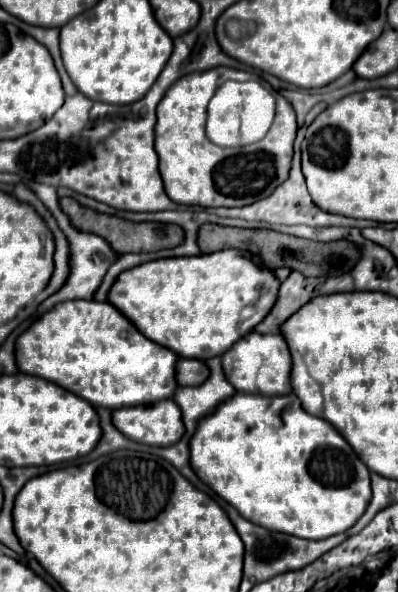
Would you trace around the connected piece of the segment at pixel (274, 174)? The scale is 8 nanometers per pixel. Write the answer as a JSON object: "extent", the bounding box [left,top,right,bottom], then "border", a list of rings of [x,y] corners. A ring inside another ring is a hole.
{"extent":[156,67,296,207],"border":[[[216,67],[202,73],[190,73],[178,79],[158,103],[156,153],[166,195],[180,205],[198,207],[244,207],[268,197],[286,181],[292,163],[292,143],[296,139],[296,115],[292,105],[276,95],[276,117],[268,135],[246,147],[218,147],[206,137],[206,107],[216,89],[228,79],[242,79],[244,71]]]}

